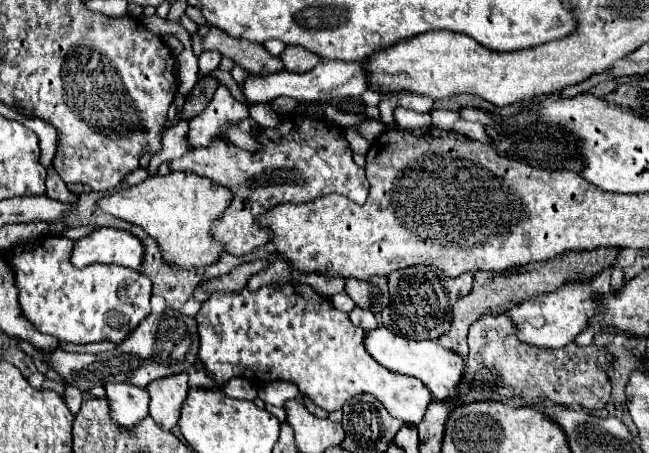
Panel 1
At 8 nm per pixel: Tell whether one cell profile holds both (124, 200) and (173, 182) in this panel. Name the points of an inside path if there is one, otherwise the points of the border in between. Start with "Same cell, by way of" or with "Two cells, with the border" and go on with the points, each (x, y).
Same cell, by way of (126, 202)

